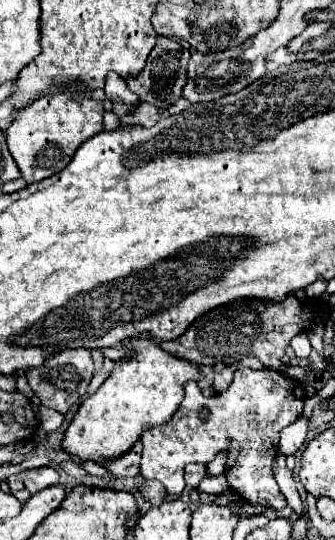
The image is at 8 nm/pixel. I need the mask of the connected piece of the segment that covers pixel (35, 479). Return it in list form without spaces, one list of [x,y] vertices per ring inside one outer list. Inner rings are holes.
[[[38,467],[38,469],[28,469],[28,471],[22,471],[20,473],[26,489],[34,495],[36,491],[42,491],[46,487],[52,487],[52,485],[58,485],[58,471],[52,469],[52,467]]]

